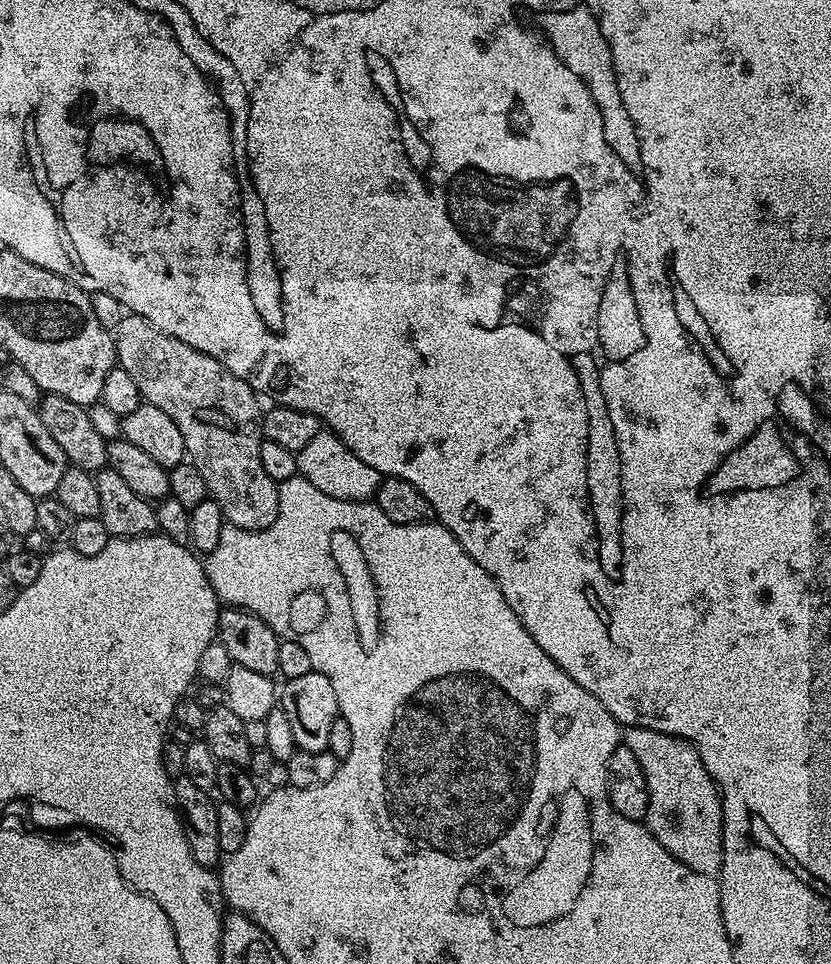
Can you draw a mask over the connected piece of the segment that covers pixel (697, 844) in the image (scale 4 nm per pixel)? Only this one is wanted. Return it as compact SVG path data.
M624 728L622 744L634 752L649 790L646 826L690 870L719 877L724 861L724 819L720 789L710 778L698 750L688 741L658 730Z

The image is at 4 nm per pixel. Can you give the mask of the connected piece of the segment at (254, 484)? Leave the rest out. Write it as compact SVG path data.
M125 314L122 322L114 330L116 341L116 359L118 366L134 378L141 397L147 403L158 406L174 418L178 430L182 430L184 450L187 459L202 474L206 481L206 490L209 497L218 502L225 521L242 530L257 532L266 530L278 518L278 494L280 493L277 481L262 470L262 454L260 453L260 441L262 433L260 422L262 419L261 401L252 388L242 382L226 366L222 366L210 354L202 354L194 350L194 346L186 346L186 342L178 342L170 334L162 334L146 318Z

